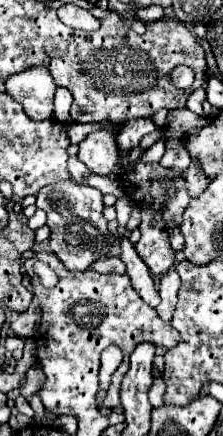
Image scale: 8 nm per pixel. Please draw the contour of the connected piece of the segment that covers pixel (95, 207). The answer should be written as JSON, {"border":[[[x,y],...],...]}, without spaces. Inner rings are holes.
{"border":[[[69,180],[69,182],[55,182],[55,184],[45,186],[39,192],[37,208],[47,212],[47,226],[51,230],[51,234],[49,234],[49,248],[65,264],[67,270],[85,272],[99,258],[107,258],[107,256],[117,256],[119,258],[121,256],[119,240],[113,238],[113,234],[107,230],[107,220],[103,218],[103,194],[97,188],[83,186],[83,184],[77,184],[73,180]]]}

